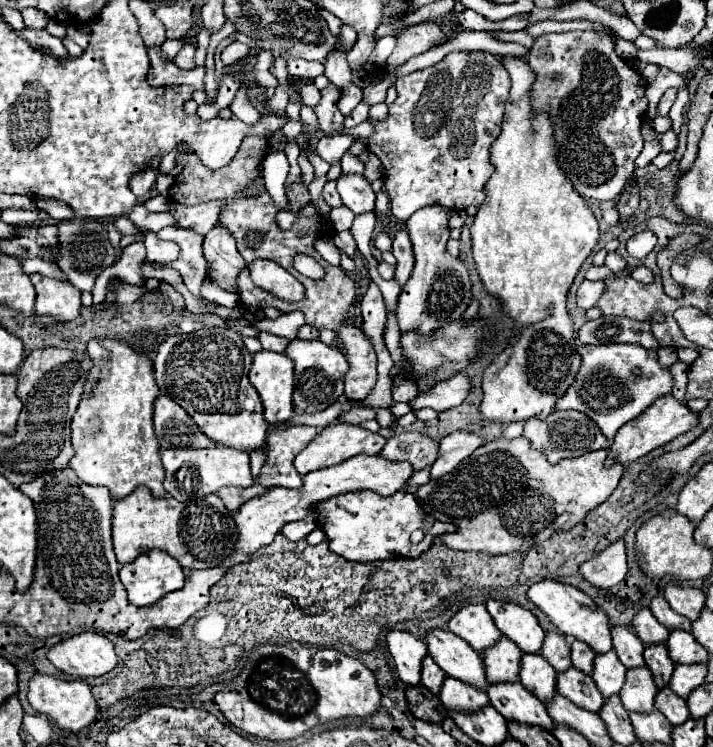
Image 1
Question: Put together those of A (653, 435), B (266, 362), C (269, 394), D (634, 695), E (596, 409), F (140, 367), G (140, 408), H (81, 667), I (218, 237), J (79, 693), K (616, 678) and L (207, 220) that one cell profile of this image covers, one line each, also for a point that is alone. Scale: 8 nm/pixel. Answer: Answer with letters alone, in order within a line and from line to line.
A
B C
D
E
F G
H
I
J
K
L

